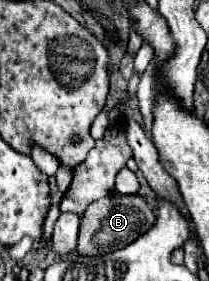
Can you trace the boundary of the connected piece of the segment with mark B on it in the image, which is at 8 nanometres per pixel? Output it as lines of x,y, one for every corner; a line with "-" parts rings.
116,191
106,195
106,199
98,199
90,203
86,213
82,215
82,225
80,225
80,237
78,237
78,253
96,257
96,255
106,255
114,249
122,249
140,235
144,235
156,219
156,211
150,203
146,203
144,197
138,193
134,195
118,195

